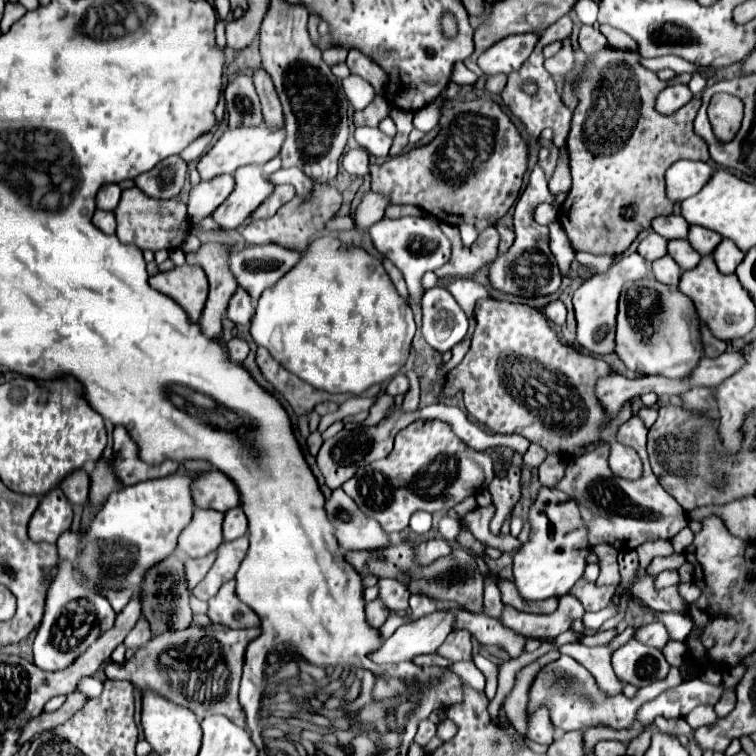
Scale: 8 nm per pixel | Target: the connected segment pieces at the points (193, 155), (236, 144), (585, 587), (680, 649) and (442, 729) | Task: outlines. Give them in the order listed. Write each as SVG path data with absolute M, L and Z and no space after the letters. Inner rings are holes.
M198 138L196 142L192 142L180 156L186 160L186 162L192 162L192 160L196 160L196 158L200 158L204 152L206 152L206 140L204 138Z
M264 124L256 126L256 128L236 128L232 132L224 132L220 136L220 140L200 158L198 162L198 174L202 180L210 180L218 174L234 174L240 166L246 164L266 164L270 158L274 158L280 152L282 140L284 140L284 128L270 132Z
M578 580L570 590L570 594L582 602L586 612L598 612L606 608L614 592L616 586L598 586L596 582L588 582L588 580Z
M670 640L670 644L666 644L666 648L662 648L662 654L666 656L670 666L680 667L686 660L686 645L684 642Z
M446 720L444 724L440 724L438 726L438 736L442 738L442 740L450 740L450 738L454 738L454 734L458 732L458 726L452 722L452 720Z

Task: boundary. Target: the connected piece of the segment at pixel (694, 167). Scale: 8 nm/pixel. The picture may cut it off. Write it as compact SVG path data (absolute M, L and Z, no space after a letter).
M678 160L666 172L666 196L672 202L682 202L700 192L710 176L712 168L706 162Z

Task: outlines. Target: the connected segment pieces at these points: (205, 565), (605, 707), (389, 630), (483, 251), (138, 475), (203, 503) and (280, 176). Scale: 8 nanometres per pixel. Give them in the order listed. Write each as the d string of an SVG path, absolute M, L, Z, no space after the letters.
M216 552L208 554L206 558L198 558L198 560L184 558L184 564L186 564L186 582L188 582L188 588L190 590L206 576L206 572L214 564L214 560L216 560Z
M560 656L558 660L546 664L534 678L530 692L528 692L528 714L534 712L534 708L546 706L550 710L550 720L556 728L570 732L570 730L586 730L592 726L610 726L614 730L626 730L626 728L634 728L636 726L636 712L642 704L656 698L662 690L674 688L682 682L680 670L678 668L670 668L666 680L656 680L654 684L640 688L636 692L636 696L628 698L624 694L618 696L608 696L604 690L600 690L600 686L596 684L594 676L582 666L578 664L574 658L570 656Z
M392 612L387 618L385 624L379 628L382 638L386 639L390 637L397 630L397 628L401 626L401 624L404 624L407 620L409 620L408 618L408 615L403 616Z
M442 222L440 228L452 240L452 258L436 270L438 278L468 278L490 264L498 254L498 232L494 226L486 228L472 246L462 246L456 226Z
M114 428L114 474L122 486L132 486L150 478L164 478L178 470L178 462L166 460L150 466L138 458L136 442L128 436L126 428Z
M210 470L200 474L190 484L192 500L196 508L212 508L218 512L228 512L240 504L240 494L234 482L220 470Z
M300 168L278 170L278 172L270 174L270 180L274 184L278 184L278 182L290 182L296 188L296 196L298 198L302 198L302 200L310 200L312 198L312 180Z

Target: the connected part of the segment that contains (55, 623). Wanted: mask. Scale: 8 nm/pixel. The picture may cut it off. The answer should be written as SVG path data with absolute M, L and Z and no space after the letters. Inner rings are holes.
M68 560L60 562L60 570L48 594L46 612L34 642L34 664L52 672L70 666L102 632L106 632L114 624L114 610L102 594L86 590L78 584L72 562Z

